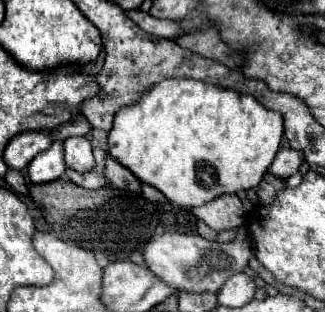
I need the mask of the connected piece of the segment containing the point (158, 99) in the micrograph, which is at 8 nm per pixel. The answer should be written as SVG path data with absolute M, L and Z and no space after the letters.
M172 77L152 85L138 103L116 113L114 127L108 133L108 153L124 163L142 183L160 189L172 203L180 207L198 207L224 193L256 187L280 149L282 135L282 115L266 109L254 97L196 79Z

